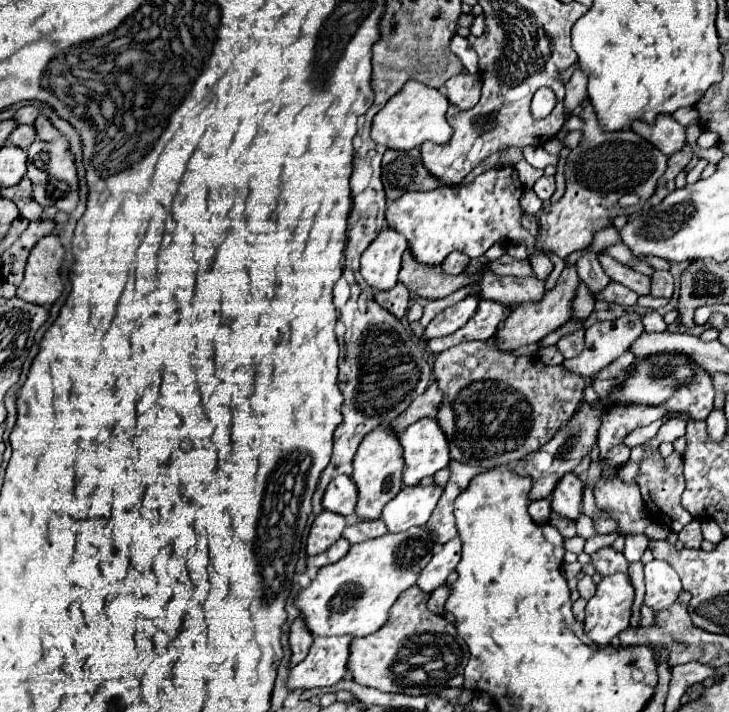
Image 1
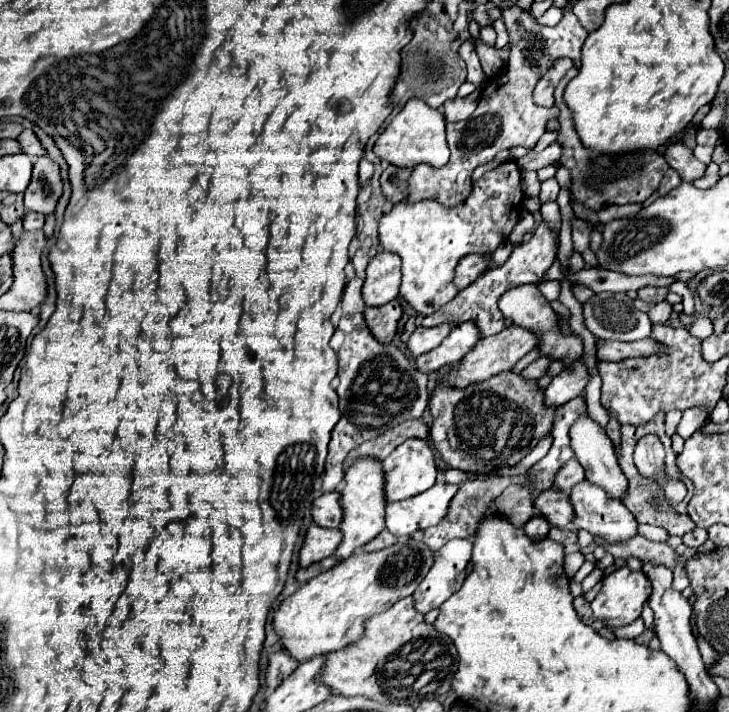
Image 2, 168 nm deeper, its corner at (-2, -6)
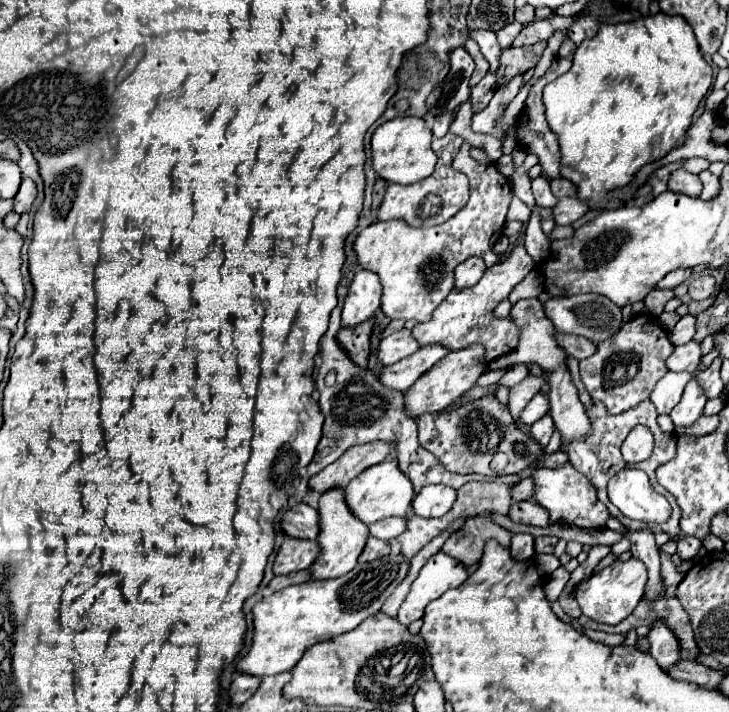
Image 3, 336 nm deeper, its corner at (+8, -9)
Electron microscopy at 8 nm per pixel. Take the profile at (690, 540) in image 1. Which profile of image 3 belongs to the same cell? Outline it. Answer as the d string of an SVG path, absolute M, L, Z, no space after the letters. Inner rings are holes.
M693 536L677 540L677 554L681 560L693 560L699 548L701 548L701 540L695 540Z

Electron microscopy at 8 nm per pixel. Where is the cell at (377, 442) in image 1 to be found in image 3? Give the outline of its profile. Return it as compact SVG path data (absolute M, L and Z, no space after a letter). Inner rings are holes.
M333 488L333 490L321 494L317 510L321 514L321 532L317 536L317 544L321 544L321 556L317 556L317 560L311 564L309 572L311 572L311 580L329 580L329 578L337 578L337 576L343 576L345 572L353 570L353 566L357 564L357 558L363 552L365 542L369 538L369 528L351 514L351 510L345 504L343 490Z

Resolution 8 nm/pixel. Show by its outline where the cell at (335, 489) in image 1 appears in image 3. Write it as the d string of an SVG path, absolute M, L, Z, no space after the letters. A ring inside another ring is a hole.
M309 504L293 506L283 514L279 526L291 538L315 540L319 536L319 512Z

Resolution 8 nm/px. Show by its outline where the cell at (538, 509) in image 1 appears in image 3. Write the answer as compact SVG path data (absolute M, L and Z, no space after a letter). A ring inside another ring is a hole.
M515 534L511 538L511 548L509 548L513 560L529 560L533 558L535 550L533 550L533 536L531 534Z

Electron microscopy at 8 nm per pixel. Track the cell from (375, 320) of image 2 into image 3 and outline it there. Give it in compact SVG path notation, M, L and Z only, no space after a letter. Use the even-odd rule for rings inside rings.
M367 320L355 328L341 328L337 332L337 342L345 352L349 352L351 360L359 368L367 368L367 358L369 358L369 336L371 336L373 320Z

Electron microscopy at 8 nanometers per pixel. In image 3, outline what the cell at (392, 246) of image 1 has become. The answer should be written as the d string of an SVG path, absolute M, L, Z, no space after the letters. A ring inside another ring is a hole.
M357 270L345 306L341 312L341 326L357 326L369 320L381 304L381 282L369 270Z

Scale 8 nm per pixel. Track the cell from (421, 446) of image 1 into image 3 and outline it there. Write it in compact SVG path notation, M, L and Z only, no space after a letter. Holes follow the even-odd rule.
M385 460L365 472L361 476L353 478L345 488L345 502L351 508L353 516L361 520L363 524L373 524L377 520L385 520L389 516L405 516L407 508L413 500L413 486L409 478L399 470L395 460Z

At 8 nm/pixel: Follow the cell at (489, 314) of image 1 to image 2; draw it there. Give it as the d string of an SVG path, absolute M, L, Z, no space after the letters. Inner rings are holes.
M469 321L455 327L451 331L451 335L435 349L431 349L429 353L423 353L417 357L417 369L423 373L429 371L437 371L441 365L447 363L455 363L459 359L463 359L467 355L467 351L471 347L475 347L475 343L479 341L479 329L475 329L475 325L471 325Z

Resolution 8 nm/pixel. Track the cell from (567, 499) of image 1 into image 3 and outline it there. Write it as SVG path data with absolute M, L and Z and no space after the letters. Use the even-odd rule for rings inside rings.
M531 500L511 504L507 516L513 522L531 524L531 526L547 526L549 524L549 514L545 510L541 510L541 506L535 504L535 502L531 502Z

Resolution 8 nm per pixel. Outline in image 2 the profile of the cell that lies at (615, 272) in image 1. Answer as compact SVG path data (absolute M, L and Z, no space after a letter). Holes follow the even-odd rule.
M643 287L637 291L639 299L645 303L659 303L667 295L667 287Z

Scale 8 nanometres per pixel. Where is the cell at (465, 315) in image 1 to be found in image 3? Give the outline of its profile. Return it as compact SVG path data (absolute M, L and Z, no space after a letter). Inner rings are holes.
M403 328L381 340L381 344L377 348L377 360L381 364L393 364L405 356L411 356L417 350L419 350L419 344L411 336L411 332L407 328Z

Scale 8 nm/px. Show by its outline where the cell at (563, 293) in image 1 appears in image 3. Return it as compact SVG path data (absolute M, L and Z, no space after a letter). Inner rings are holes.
M473 344L471 348L465 348L465 350L449 352L443 360L439 360L433 368L429 368L429 372L425 372L413 384L413 388L409 388L405 392L405 412L409 412L409 416L417 418L417 416L427 414L427 412L439 412L439 410L443 410L447 404L451 404L463 392L467 392L469 388L473 388L475 382L477 382L477 378L485 370L487 370L485 348L481 348L479 344Z

